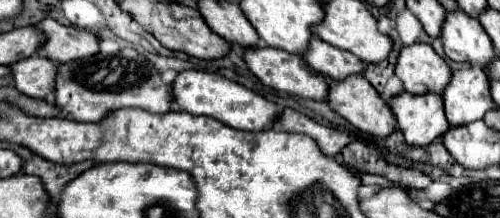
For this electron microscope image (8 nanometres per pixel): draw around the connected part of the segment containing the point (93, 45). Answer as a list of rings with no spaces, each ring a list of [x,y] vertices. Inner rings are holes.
[[[43,19],[37,27],[47,35],[47,43],[41,49],[41,55],[47,55],[47,59],[55,63],[67,63],[99,53],[99,37],[85,29],[71,25],[67,27],[55,19]]]

